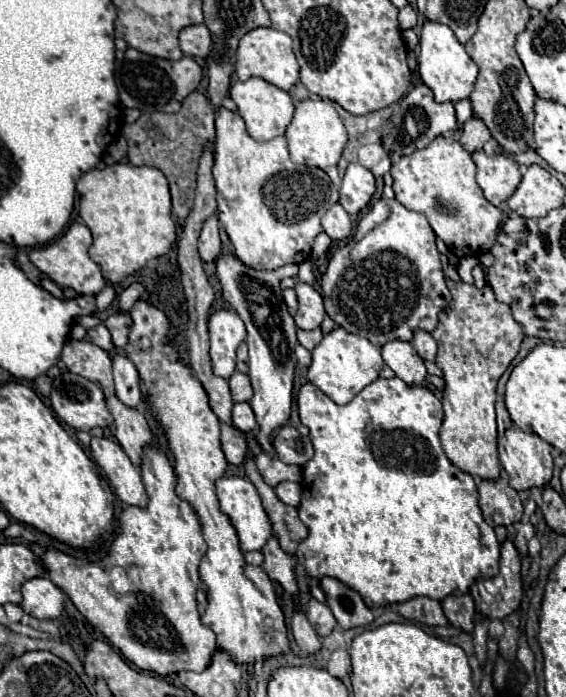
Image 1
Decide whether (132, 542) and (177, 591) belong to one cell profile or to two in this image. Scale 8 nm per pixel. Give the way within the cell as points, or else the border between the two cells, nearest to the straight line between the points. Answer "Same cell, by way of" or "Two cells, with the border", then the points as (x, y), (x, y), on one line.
Same cell, by way of (170, 572)

